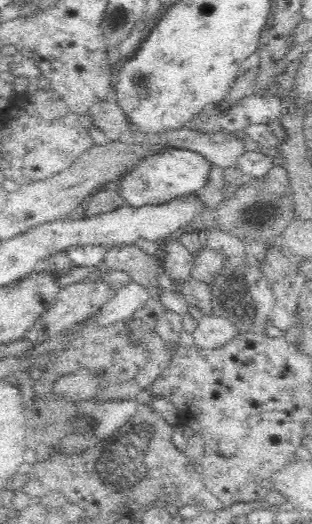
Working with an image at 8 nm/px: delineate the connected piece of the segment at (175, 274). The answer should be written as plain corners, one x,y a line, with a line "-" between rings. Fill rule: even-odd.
170,234
159,241
160,244
160,268
167,272
172,279
186,278
189,276
189,268
195,254
191,252
180,239
180,234

